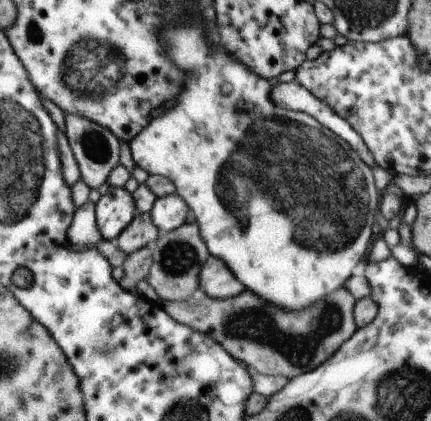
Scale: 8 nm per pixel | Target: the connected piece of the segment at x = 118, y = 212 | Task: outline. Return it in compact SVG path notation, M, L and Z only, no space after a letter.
M106 186L94 203L98 231L104 240L114 241L131 222L135 206L124 187Z

